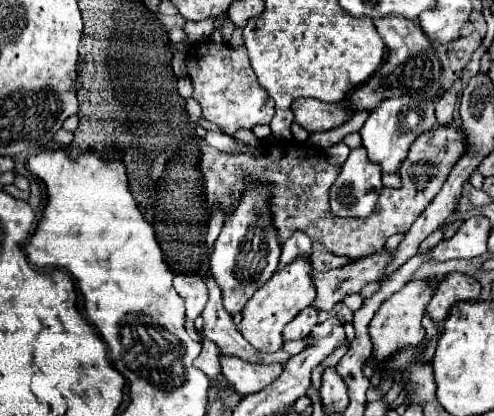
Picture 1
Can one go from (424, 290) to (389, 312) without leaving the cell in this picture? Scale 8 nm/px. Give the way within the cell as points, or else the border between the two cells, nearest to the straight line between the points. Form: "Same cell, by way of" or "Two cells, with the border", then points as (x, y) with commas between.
Same cell, by way of (422, 288)

